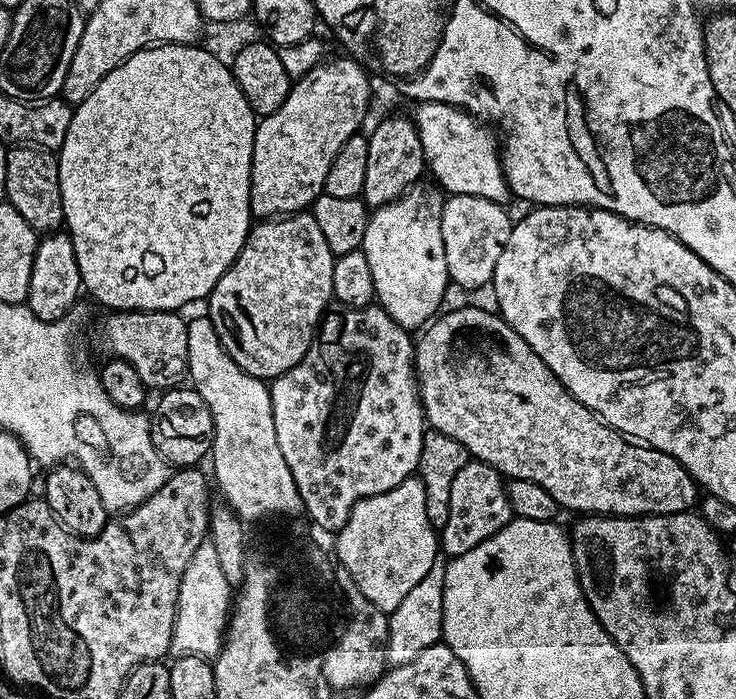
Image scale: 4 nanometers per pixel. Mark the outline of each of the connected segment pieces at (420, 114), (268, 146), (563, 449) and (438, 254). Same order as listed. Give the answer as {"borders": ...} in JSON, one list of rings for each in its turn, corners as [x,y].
{"borders":[[[[425,100],[415,105],[416,116],[414,123],[418,130],[418,138],[422,142],[422,154],[427,171],[432,172],[431,179],[445,193],[451,195],[476,195],[484,199],[493,200],[496,204],[503,205],[509,199],[510,189],[508,181],[504,178],[502,156],[498,151],[498,140],[492,137],[493,129],[485,126],[477,117],[472,116],[462,108],[455,108],[453,104],[443,104],[433,100]]],[[[328,58],[315,64],[305,76],[293,83],[286,94],[286,102],[282,102],[282,106],[278,106],[274,114],[263,117],[257,123],[250,174],[250,206],[253,217],[279,218],[311,209],[313,202],[323,193],[326,174],[330,174],[330,165],[334,163],[334,158],[338,158],[338,150],[342,150],[350,137],[361,131],[360,123],[372,100],[372,84],[368,81],[369,73],[363,64],[355,58],[347,59]]],[[[456,308],[453,312],[445,311],[437,315],[419,333],[418,339],[414,344],[414,363],[416,366],[416,383],[420,390],[420,405],[424,407],[424,418],[427,427],[433,432],[450,434],[454,442],[462,442],[462,446],[467,450],[469,457],[474,460],[480,460],[492,468],[497,468],[500,475],[508,480],[525,480],[526,482],[538,482],[550,498],[561,509],[569,508],[575,514],[591,514],[593,516],[665,516],[666,514],[678,514],[695,509],[698,504],[698,485],[694,477],[688,473],[686,466],[678,462],[670,454],[666,454],[657,448],[649,448],[646,444],[633,442],[629,437],[619,433],[615,428],[605,424],[595,412],[591,412],[574,394],[562,386],[562,382],[530,350],[530,346],[524,341],[513,328],[507,324],[495,311],[487,312],[484,308]]],[[[424,183],[413,184],[394,202],[375,209],[368,217],[362,245],[374,278],[375,303],[409,330],[423,329],[441,311],[444,291],[450,288],[439,222],[446,196],[435,183]]]]}

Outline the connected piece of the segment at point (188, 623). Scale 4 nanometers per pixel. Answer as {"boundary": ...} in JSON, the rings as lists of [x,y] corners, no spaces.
{"boundary":[[[210,550],[196,552],[186,566],[183,580],[180,581],[171,651],[182,656],[217,656],[224,647],[224,634],[233,603],[234,592],[226,582],[226,574],[222,574],[218,554]]]}

